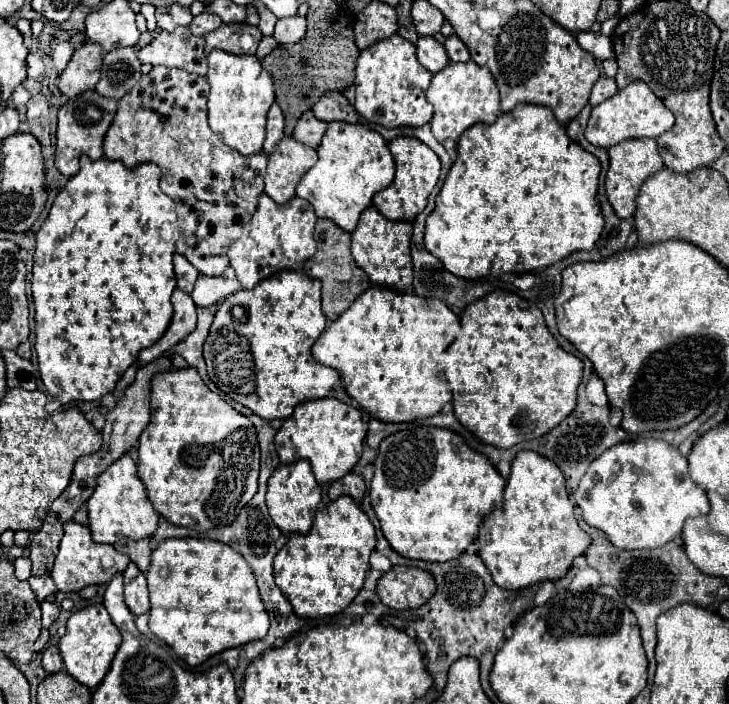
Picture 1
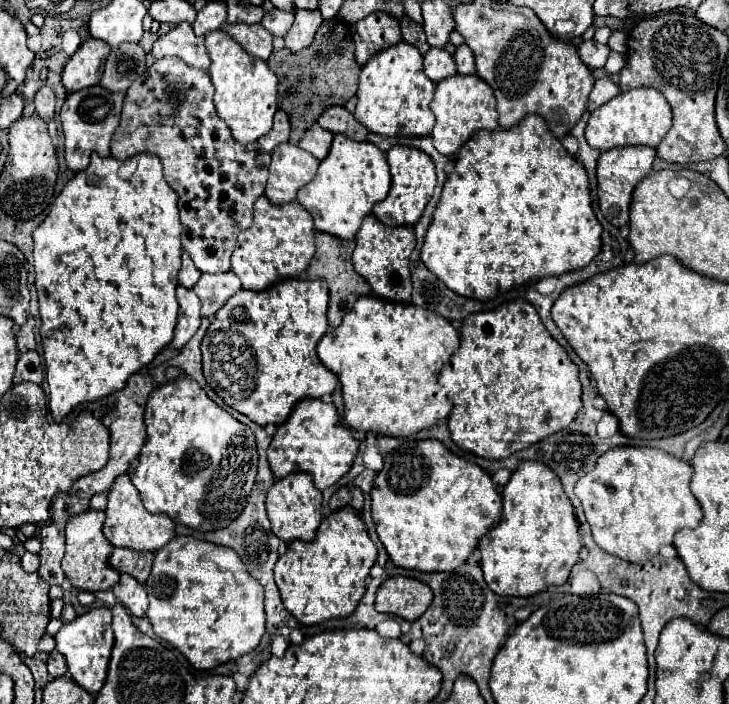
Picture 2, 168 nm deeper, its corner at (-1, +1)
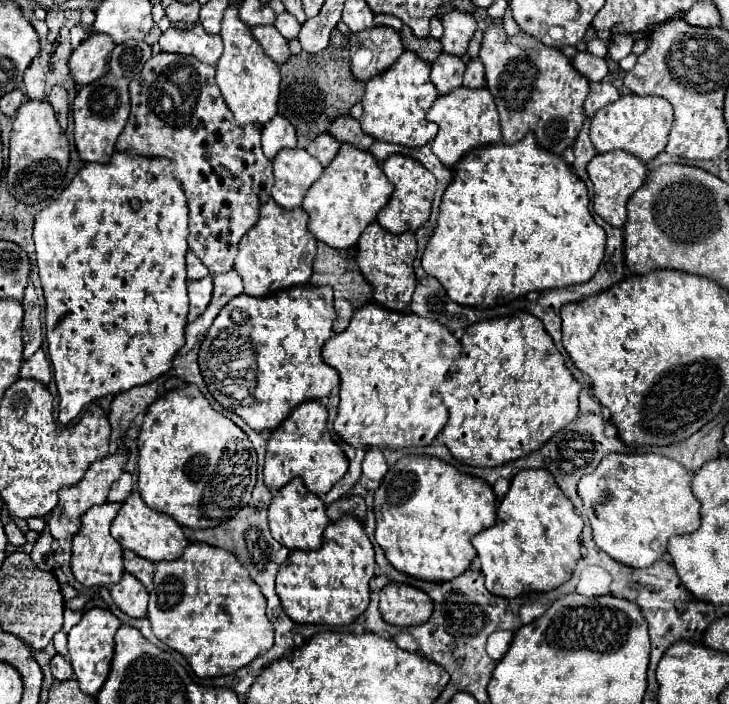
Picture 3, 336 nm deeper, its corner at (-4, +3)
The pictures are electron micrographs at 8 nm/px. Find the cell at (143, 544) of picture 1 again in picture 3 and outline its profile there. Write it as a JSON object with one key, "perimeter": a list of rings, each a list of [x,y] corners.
{"perimeter":[[[124,551],[122,555],[124,555],[124,567],[126,567],[126,571],[132,573],[136,579],[140,579],[146,587],[150,587],[156,563],[148,561],[148,559],[142,559],[142,557],[138,557],[132,551]]]}

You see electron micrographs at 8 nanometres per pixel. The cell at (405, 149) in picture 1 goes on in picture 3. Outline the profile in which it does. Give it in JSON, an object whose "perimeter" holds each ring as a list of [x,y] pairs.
{"perimeter":[[[390,155],[388,159],[382,161],[382,169],[386,177],[394,183],[394,193],[388,205],[378,213],[378,223],[390,233],[416,231],[430,217],[430,207],[432,207],[432,199],[436,191],[436,177],[428,169],[424,169],[422,163],[404,155]]]}

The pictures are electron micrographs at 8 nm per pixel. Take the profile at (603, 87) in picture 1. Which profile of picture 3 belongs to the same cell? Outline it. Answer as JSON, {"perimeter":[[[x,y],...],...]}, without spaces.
{"perimeter":[[[608,81],[592,83],[592,85],[590,85],[590,95],[588,95],[586,101],[584,101],[586,115],[592,117],[598,109],[606,107],[608,103],[616,101],[618,97],[620,97],[620,93],[618,93],[618,89],[616,89],[612,83],[608,83]]]}

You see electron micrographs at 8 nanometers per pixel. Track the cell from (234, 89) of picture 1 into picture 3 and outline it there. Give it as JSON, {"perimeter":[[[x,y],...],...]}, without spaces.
{"perimeter":[[[230,5],[224,11],[220,35],[224,41],[224,53],[216,63],[216,83],[222,91],[228,109],[232,111],[238,125],[268,123],[278,113],[278,95],[280,95],[278,65],[264,53],[260,43],[252,37],[250,27],[240,21],[234,5]]]}

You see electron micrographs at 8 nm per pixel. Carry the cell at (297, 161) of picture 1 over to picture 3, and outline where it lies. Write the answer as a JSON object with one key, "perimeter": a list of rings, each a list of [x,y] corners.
{"perimeter":[[[282,149],[274,157],[272,199],[284,209],[300,207],[306,191],[322,175],[322,169],[306,149]]]}

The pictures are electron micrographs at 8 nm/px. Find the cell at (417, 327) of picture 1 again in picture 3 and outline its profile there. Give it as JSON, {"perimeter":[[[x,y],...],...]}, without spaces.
{"perimeter":[[[370,301],[368,305],[362,305],[360,309],[356,309],[356,313],[350,319],[350,325],[346,327],[346,331],[342,331],[340,335],[334,335],[322,349],[322,359],[334,367],[340,375],[340,407],[338,407],[338,417],[334,421],[334,431],[348,441],[354,447],[390,447],[390,449],[404,449],[404,447],[418,447],[418,445],[430,445],[432,439],[442,431],[442,427],[448,421],[448,409],[438,393],[440,383],[444,381],[450,365],[460,357],[462,353],[462,345],[460,341],[448,331],[444,329],[444,325],[440,325],[438,321],[428,321],[426,317],[416,317],[414,313],[406,311],[406,313],[396,313],[390,309],[384,309],[382,305]]]}

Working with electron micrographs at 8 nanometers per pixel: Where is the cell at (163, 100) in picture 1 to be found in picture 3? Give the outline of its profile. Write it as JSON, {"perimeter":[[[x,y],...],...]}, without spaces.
{"perimeter":[[[174,53],[154,55],[144,69],[130,81],[132,113],[124,131],[116,141],[116,151],[146,157],[166,157],[172,161],[172,173],[180,181],[190,209],[188,247],[200,257],[210,273],[224,273],[234,267],[240,237],[258,221],[258,209],[270,197],[272,161],[260,149],[260,127],[236,127],[230,109],[226,107],[220,89],[214,81],[216,69],[200,63],[194,57]]]}

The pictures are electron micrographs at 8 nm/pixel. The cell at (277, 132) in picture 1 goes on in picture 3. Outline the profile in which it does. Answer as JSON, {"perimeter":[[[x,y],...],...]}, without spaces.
{"perimeter":[[[276,115],[262,127],[262,151],[268,159],[274,159],[284,147],[296,147],[296,131],[286,117]]]}

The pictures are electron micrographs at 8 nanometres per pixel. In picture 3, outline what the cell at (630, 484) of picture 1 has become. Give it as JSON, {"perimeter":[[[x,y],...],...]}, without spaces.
{"perimeter":[[[610,453],[600,461],[594,473],[584,475],[578,483],[578,495],[590,519],[596,545],[612,559],[630,567],[650,567],[666,553],[666,543],[672,535],[692,533],[700,527],[700,503],[690,491],[692,473],[678,461],[658,453]]]}

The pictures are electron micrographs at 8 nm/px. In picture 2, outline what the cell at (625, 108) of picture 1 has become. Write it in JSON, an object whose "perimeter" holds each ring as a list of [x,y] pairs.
{"perimeter":[[[651,87],[631,89],[627,93],[619,93],[603,107],[595,109],[589,117],[585,139],[593,149],[607,151],[621,145],[647,145],[657,149],[661,139],[671,129],[671,107],[667,99],[653,91]]]}

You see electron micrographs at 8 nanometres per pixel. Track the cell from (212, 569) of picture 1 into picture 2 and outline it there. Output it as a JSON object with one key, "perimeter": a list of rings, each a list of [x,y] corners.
{"perimeter":[[[175,537],[167,547],[155,553],[151,575],[145,583],[149,595],[147,619],[153,625],[157,637],[179,649],[189,663],[207,671],[221,663],[235,661],[237,657],[251,653],[265,633],[265,611],[263,611],[263,587],[245,571],[241,557],[227,547],[201,541],[195,537]]]}

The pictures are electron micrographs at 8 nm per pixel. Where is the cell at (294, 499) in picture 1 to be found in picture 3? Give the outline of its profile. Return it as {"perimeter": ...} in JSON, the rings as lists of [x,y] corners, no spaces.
{"perimeter":[[[300,477],[292,479],[282,489],[276,491],[268,507],[268,519],[270,519],[272,537],[288,549],[318,549],[322,545],[322,533],[328,525],[326,505],[322,497],[308,491]]]}

